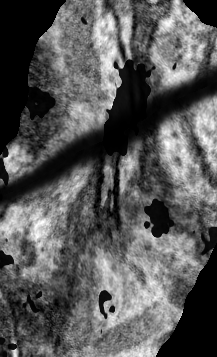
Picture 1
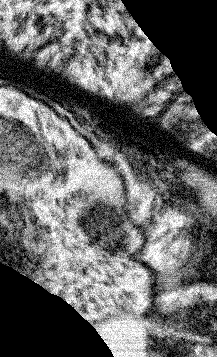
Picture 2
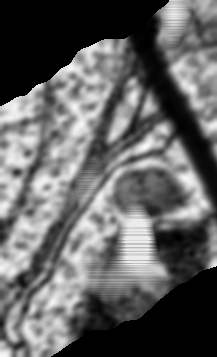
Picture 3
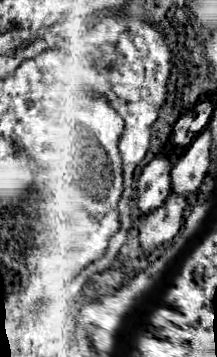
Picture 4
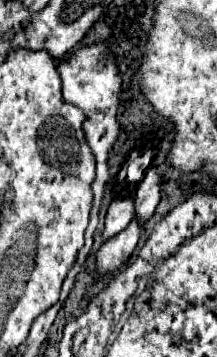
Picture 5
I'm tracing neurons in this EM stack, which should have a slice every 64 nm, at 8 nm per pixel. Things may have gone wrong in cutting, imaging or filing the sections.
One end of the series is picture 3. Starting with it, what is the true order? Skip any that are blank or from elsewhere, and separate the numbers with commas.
3, 4, 1, 5, 2

